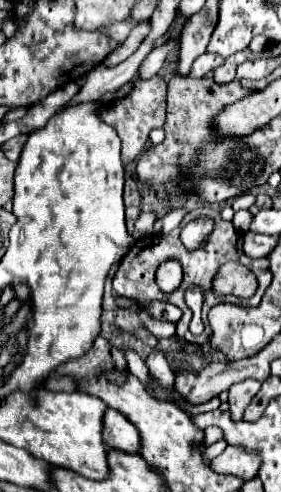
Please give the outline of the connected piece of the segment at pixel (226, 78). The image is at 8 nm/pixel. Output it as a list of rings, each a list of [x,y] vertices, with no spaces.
[[[247,49],[247,51],[239,51],[239,53],[235,53],[235,55],[229,55],[227,59],[225,59],[225,63],[221,65],[221,67],[217,67],[215,69],[215,81],[217,83],[229,83],[229,81],[233,81],[235,79],[235,69],[237,69],[237,65],[241,65],[243,61],[247,61],[247,59],[253,59],[253,53]]]

